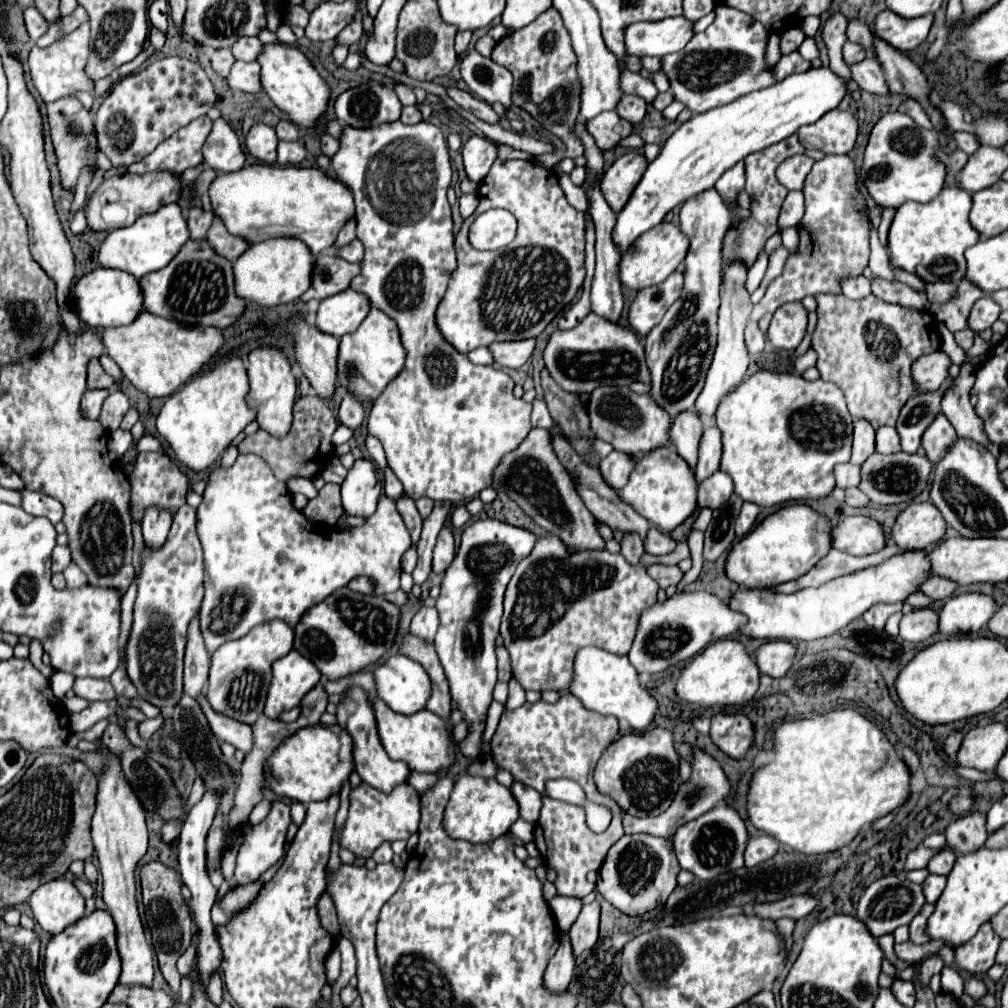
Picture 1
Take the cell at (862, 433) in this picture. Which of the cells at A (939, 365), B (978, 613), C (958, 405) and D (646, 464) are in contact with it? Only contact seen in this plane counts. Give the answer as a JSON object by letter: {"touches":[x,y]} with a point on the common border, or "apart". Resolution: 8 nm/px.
{"A":"apart","B":"apart","C":"apart","D":"apart"}

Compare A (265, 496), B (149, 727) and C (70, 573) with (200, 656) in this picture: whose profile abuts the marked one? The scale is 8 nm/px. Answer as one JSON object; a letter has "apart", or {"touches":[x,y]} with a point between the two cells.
{"A":{"touches":[202,636]},"B":"apart","C":"apart"}

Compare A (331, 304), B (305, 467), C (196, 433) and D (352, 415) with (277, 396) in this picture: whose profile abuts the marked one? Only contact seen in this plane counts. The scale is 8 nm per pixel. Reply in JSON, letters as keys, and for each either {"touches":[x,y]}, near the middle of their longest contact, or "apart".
{"A":"apart","B":{"touches":[290,425]},"C":{"touches":[249,390]},"D":"apart"}

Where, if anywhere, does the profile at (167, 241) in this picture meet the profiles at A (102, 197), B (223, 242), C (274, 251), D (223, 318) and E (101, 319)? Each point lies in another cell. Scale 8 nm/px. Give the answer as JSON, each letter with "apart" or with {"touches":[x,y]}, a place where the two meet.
{"A":{"touches":[140,216]},"B":"apart","C":"apart","D":{"touches":[167,264]},"E":{"touches":[120,270]}}

